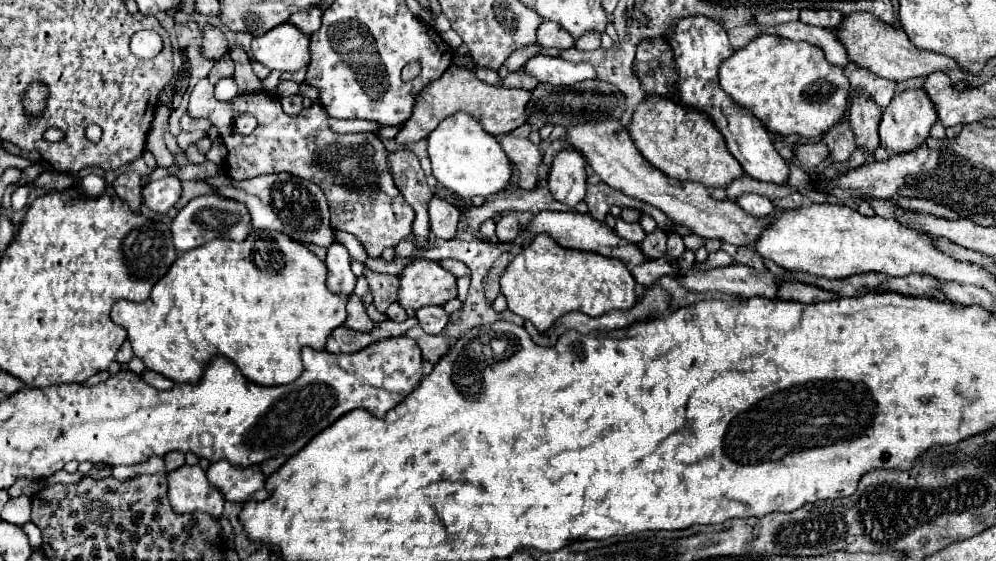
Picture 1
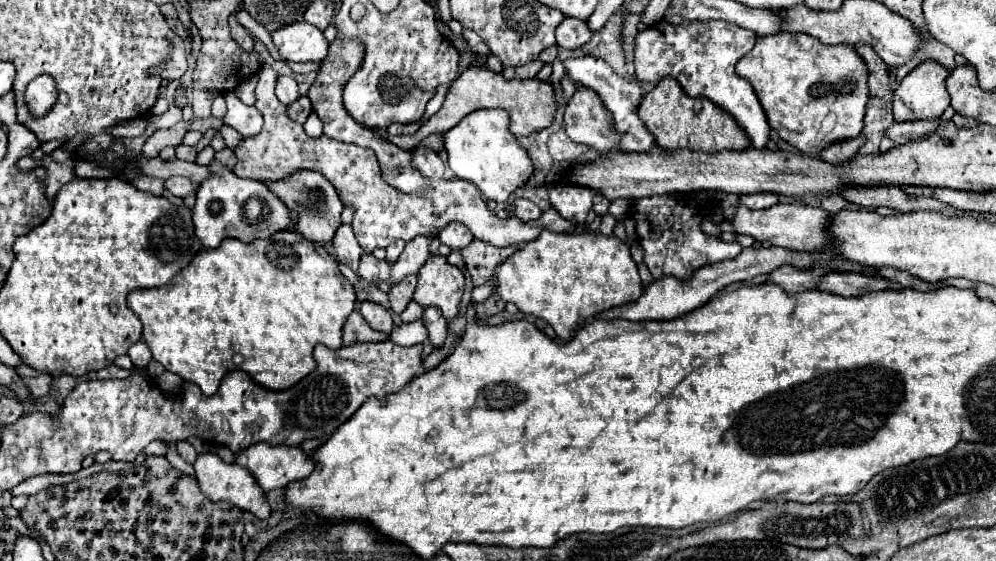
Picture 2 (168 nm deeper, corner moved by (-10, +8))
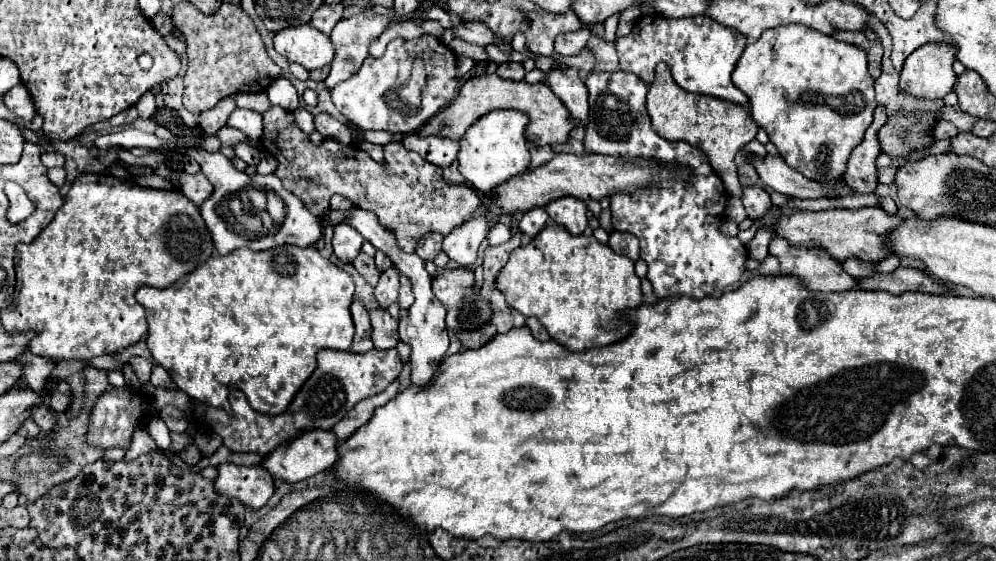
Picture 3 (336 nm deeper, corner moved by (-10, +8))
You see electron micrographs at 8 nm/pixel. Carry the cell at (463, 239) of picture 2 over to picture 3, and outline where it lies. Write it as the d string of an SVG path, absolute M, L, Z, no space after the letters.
M481 216L479 222L467 220L449 232L443 240L443 252L461 266L471 266L477 260L477 250L487 234L488 221Z

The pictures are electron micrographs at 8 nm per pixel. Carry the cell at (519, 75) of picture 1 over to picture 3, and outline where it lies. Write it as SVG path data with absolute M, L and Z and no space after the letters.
M507 62L507 64L499 64L499 68L497 68L495 74L501 76L501 78L505 78L505 80L523 80L525 68L523 68L523 64Z

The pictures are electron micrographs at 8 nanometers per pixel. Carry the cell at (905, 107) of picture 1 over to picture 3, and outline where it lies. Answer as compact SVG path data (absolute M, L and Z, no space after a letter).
M927 42L919 46L903 64L901 86L909 94L921 98L943 98L947 96L955 82L957 74L953 72L957 48L943 42Z

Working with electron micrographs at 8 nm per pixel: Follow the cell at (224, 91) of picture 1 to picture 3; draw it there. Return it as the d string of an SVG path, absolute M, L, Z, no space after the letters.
M235 108L227 120L229 126L245 132L251 140L259 140L261 138L261 122L263 116L255 110L247 110L247 108Z

